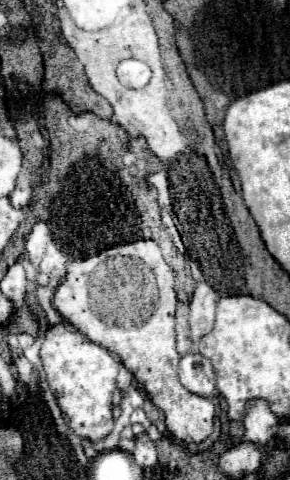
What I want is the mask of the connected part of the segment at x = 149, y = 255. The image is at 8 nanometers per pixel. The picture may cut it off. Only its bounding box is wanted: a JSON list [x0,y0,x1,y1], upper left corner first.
[54,240,214,442]

